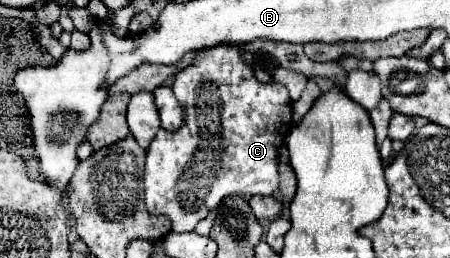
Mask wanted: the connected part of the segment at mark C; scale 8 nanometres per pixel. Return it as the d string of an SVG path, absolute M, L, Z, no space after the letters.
M218 45L218 47L212 47L212 49L206 49L198 55L196 63L182 69L176 79L174 79L174 95L178 99L178 103L182 105L184 109L184 123L178 131L166 131L166 129L160 129L156 133L156 137L152 139L150 147L148 147L148 155L146 155L146 171L144 171L144 193L146 193L146 209L150 215L166 215L170 221L172 221L172 229L178 231L178 233L184 233L184 231L194 231L196 223L206 219L208 213L220 205L220 201L228 195L274 195L278 191L278 147L282 145L284 137L290 133L290 127L292 127L292 99L290 99L290 93L286 89L286 85L280 85L280 83L260 83L252 69L244 63L242 55L240 55L240 49L234 47L234 45Z

